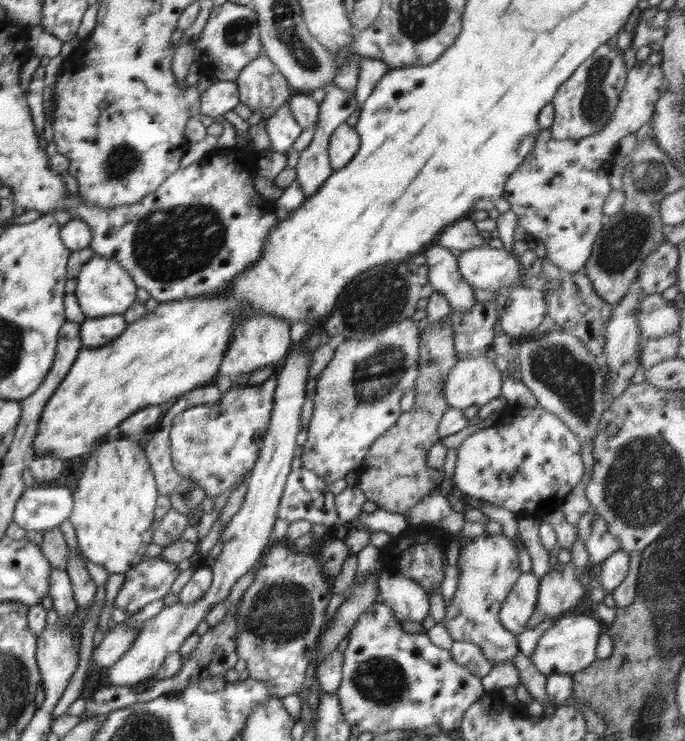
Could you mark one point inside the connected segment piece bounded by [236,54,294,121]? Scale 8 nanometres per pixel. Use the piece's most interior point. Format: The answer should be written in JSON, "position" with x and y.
{"position":[262,87]}

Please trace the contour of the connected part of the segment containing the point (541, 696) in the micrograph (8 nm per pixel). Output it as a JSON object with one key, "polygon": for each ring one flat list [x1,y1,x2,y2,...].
{"polygon":[[518,652,513,660,514,665,519,670,520,683,528,688,530,695,537,699,543,708,543,716,552,716,556,708,549,706,548,694,546,694,546,676,540,674,536,670,536,666,532,664,531,658,525,656,522,652]]}

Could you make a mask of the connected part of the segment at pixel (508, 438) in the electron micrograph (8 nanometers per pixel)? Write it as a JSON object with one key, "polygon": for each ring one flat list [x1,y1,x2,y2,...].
{"polygon":[[540,405,534,406,534,408,520,406,520,410,512,414,503,414,501,419,491,427,486,427,472,434,472,436,466,438,460,448,457,450,458,460,456,460,456,470,454,470,454,490,461,495,468,495,474,499,480,499,482,502,488,502,496,507,510,510,513,514,530,516,532,518,544,518,546,515,561,509,561,505,568,497,568,494,579,484,580,480,584,477,584,464,581,456,581,445,578,438,566,427,566,424,552,412,544,410]]}

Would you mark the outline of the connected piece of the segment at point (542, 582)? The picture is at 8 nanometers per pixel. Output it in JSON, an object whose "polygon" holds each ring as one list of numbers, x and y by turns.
{"polygon":[[557,564,539,578,537,603,526,623,526,631,542,622,551,622,569,613,584,598,585,578,577,578,578,569,572,564]]}

